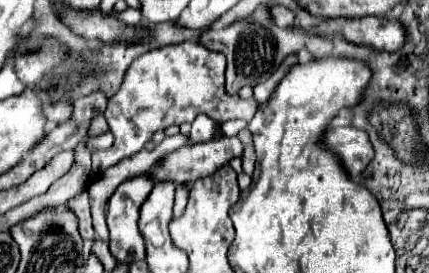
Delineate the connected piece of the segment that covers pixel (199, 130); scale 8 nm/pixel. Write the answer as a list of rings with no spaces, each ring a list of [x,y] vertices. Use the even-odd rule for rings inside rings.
[[[198,115],[192,123],[192,131],[188,135],[188,145],[196,145],[196,143],[206,143],[210,139],[214,139],[218,127],[216,123],[208,117],[208,115]]]

